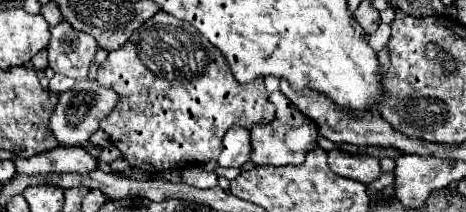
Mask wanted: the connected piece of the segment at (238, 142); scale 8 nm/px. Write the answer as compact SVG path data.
M233 127L233 131L225 133L223 151L217 163L219 167L241 167L249 161L249 153L251 153L249 131L245 131L243 127Z

